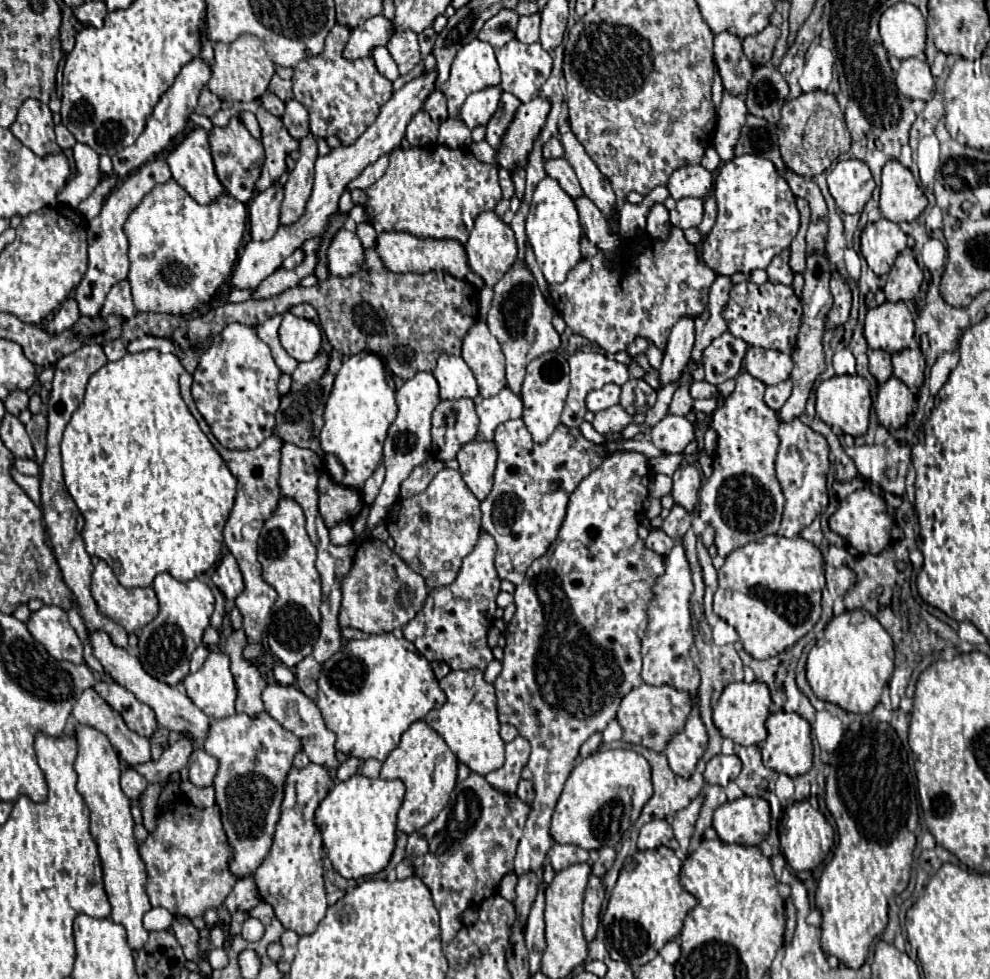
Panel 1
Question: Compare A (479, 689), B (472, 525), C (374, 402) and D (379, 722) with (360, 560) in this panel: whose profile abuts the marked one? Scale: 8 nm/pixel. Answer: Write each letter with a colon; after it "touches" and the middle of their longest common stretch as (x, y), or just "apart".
A: apart
B: touches (411, 568)
C: apart
D: touches (383, 632)

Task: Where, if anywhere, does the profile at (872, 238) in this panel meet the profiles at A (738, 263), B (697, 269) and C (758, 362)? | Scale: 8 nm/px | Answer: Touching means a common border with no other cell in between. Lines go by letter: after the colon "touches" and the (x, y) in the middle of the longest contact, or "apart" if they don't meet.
A: apart
B: apart
C: apart

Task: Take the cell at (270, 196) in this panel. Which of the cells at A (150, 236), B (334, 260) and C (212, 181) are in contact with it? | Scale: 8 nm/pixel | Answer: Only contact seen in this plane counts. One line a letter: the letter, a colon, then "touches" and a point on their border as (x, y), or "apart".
A: touches (247, 219)
B: apart
C: apart

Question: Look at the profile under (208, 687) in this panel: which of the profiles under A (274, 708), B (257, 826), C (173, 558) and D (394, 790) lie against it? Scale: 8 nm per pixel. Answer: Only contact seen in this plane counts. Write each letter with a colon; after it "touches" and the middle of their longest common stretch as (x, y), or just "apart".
A: apart
B: touches (225, 717)
C: apart
D: apart

